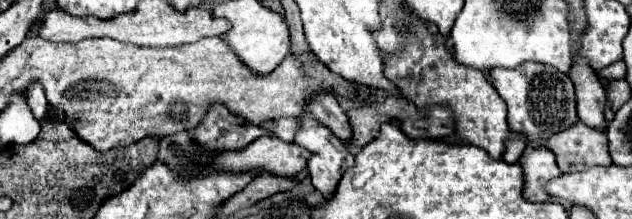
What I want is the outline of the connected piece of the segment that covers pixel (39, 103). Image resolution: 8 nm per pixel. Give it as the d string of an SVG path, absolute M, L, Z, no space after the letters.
M33 82L33 86L27 88L27 104L31 106L37 120L41 120L47 112L47 98L43 92L43 86L39 82Z

